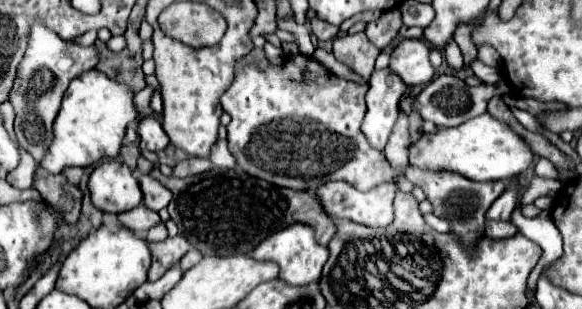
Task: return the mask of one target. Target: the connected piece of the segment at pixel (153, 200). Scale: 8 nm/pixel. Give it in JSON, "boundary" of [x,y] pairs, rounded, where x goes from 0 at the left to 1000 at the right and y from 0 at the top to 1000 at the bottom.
{"boundary":[[[246,566],[239,579],[239,599],[242,599],[242,618],[246,618],[246,657],[263,676],[263,683],[273,683],[280,670],[290,663],[294,650],[294,618],[287,605],[280,605],[273,586],[263,586],[263,573],[256,566]]]}

